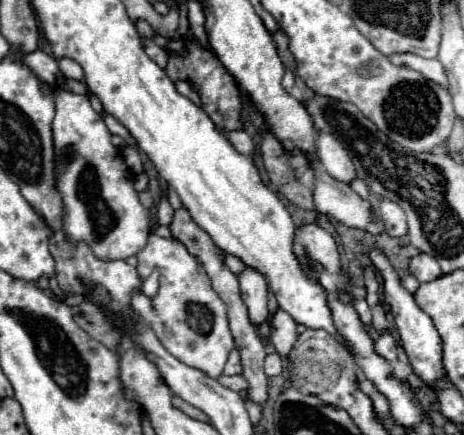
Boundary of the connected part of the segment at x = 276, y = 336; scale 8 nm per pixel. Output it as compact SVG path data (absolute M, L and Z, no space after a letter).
M282 308L270 320L270 338L280 356L286 356L296 342L296 322Z

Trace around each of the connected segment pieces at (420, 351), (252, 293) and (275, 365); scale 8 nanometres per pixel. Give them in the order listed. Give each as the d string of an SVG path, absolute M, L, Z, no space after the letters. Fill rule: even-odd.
M372 250L370 252L370 260L372 260L374 268L384 278L384 296L386 296L386 302L390 304L392 314L394 314L394 322L396 322L396 328L398 328L398 334L400 334L400 342L402 342L402 346L404 346L404 350L408 354L408 360L410 360L416 376L424 384L434 388L434 382L438 382L438 378L446 378L446 370L442 366L442 338L440 338L438 330L434 330L434 324L432 324L430 316L424 314L418 308L418 304L414 302L414 296L404 290L404 286L400 284L392 264L388 262L388 258L380 250Z
M246 266L244 272L238 274L240 290L242 290L242 300L248 306L250 320L254 324L260 324L268 318L268 282L262 272Z
M268 354L266 356L266 374L268 376L278 376L282 372L282 358L278 354Z

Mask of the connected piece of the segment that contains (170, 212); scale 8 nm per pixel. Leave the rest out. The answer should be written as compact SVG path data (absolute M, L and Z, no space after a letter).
M162 196L162 198L160 198L160 202L158 202L158 208L156 208L158 224L162 224L162 226L170 226L172 216L174 216L174 208L170 206L168 198L166 198L166 196Z

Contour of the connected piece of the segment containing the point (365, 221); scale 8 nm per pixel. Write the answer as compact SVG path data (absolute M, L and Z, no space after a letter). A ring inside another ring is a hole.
M326 174L314 180L314 208L320 214L336 218L350 228L362 228L370 234L382 232L382 222L372 220L372 206L364 202L348 184Z

